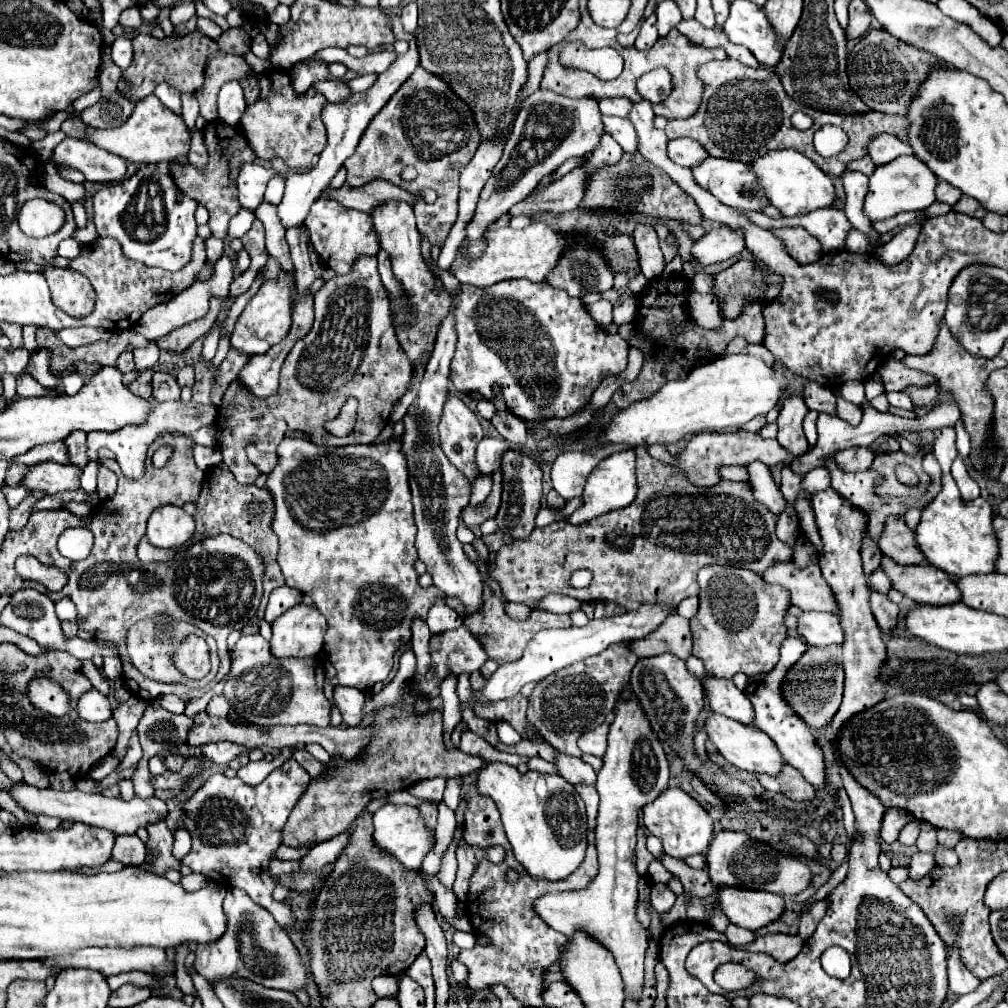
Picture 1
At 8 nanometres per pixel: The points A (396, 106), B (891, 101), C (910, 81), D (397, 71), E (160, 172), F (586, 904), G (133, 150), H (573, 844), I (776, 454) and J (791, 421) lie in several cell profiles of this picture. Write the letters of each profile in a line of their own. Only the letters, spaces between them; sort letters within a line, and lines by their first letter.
A
B C
D
E
F
G
H
I
J

